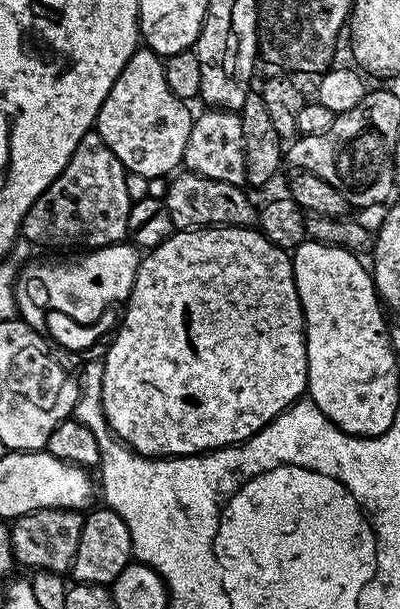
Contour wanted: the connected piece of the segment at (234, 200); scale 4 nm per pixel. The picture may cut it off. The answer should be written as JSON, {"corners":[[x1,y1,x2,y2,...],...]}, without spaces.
{"corners":[[180,171,170,177,167,194,162,199,171,219,172,229,249,228,257,220,257,204,243,193,238,184,217,182,196,172]]}

